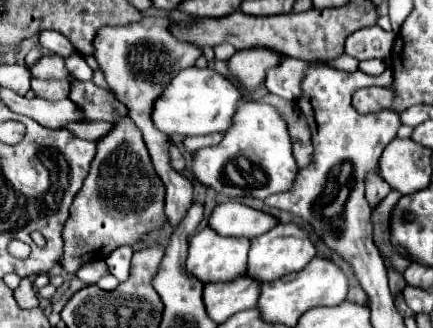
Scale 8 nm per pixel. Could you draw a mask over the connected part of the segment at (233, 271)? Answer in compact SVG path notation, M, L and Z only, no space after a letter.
M206 227L190 239L186 269L188 269L188 273L192 273L194 277L198 277L204 283L232 281L232 279L246 273L248 249L250 249L250 239L246 239L246 237L220 237L214 229Z

